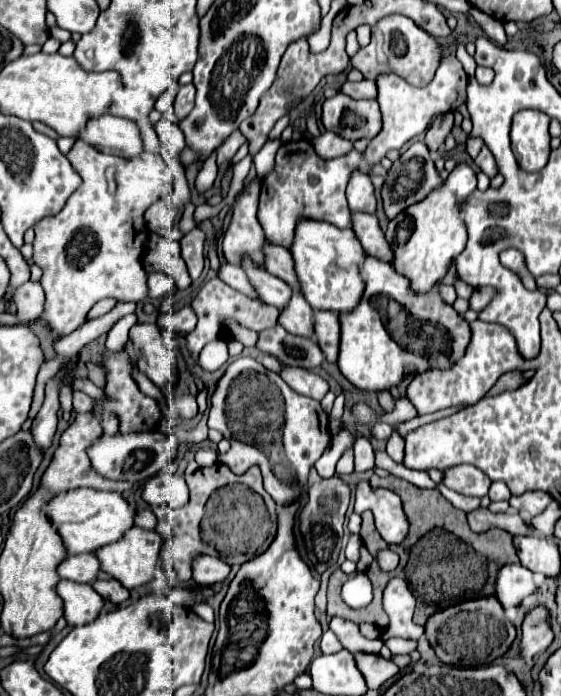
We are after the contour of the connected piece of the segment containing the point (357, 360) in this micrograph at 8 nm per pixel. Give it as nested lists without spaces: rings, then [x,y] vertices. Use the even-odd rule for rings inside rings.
[[[366,255],[360,263],[360,275],[366,283],[360,303],[348,311],[338,313],[340,317],[340,353],[338,353],[338,367],[342,375],[350,383],[354,383],[360,389],[366,391],[388,391],[396,387],[408,373],[420,373],[428,367],[440,367],[446,369],[450,363],[454,363],[458,357],[462,357],[468,341],[470,341],[470,327],[462,317],[452,309],[452,305],[446,305],[440,297],[436,287],[426,295],[416,295],[408,291],[406,277],[394,273],[386,261],[380,261],[372,255]]]

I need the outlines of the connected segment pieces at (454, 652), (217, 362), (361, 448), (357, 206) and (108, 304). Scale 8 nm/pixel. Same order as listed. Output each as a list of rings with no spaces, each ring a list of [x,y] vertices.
[[[478,597],[432,613],[424,625],[430,647],[446,665],[482,667],[502,657],[516,639],[516,627],[504,617],[496,597]]]
[[[216,339],[208,343],[200,353],[200,367],[206,371],[216,371],[228,361],[228,347],[224,339]]]
[[[358,435],[354,443],[354,457],[356,457],[356,471],[368,471],[374,467],[374,449],[370,445],[368,437]]]
[[[354,171],[350,175],[348,187],[346,187],[346,199],[352,211],[364,211],[374,213],[376,211],[376,195],[374,187],[370,183],[370,177],[362,171]]]
[[[102,299],[102,301],[98,301],[98,303],[92,307],[92,311],[90,311],[90,317],[88,317],[88,319],[94,319],[94,317],[104,315],[104,313],[112,311],[116,305],[118,305],[118,301],[116,301],[116,299]]]

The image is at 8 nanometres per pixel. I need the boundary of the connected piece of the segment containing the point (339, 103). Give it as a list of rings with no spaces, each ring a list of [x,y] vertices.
[[[334,95],[334,97],[324,101],[324,105],[322,105],[322,123],[328,131],[340,133],[348,141],[356,141],[356,139],[362,139],[362,137],[372,139],[372,137],[378,135],[378,129],[382,129],[382,119],[380,119],[380,109],[378,109],[376,99],[354,101],[346,95]]]

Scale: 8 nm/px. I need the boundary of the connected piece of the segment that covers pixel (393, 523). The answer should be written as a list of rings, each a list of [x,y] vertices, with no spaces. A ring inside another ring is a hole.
[[[368,481],[358,483],[354,511],[372,511],[376,529],[388,543],[402,543],[408,533],[408,521],[400,497],[388,489],[372,489]]]

